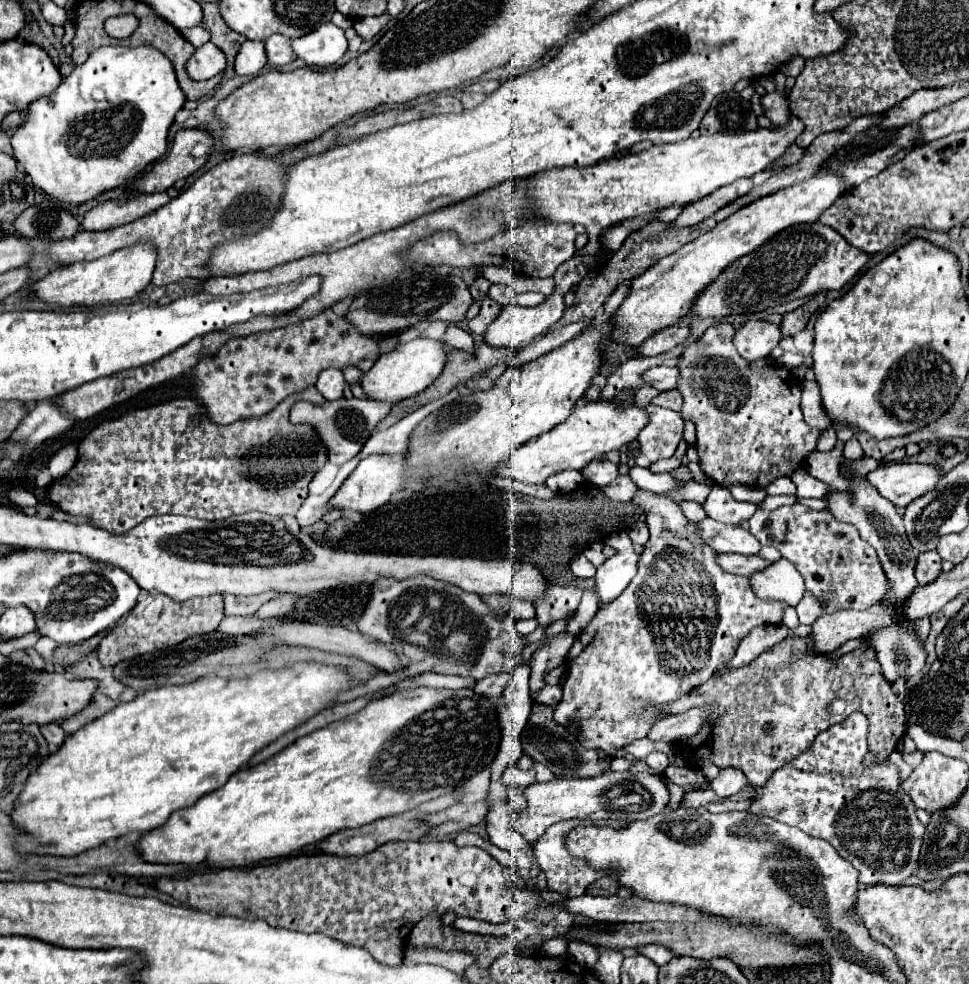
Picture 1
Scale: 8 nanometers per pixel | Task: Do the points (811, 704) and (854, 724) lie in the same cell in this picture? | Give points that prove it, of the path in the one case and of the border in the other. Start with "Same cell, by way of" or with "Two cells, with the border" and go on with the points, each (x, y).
Two cells, with the border (817, 737), (818, 734), (827, 730), (830, 726), (848, 718), (852, 712), (862, 712), (868, 719), (869, 732), (867, 743), (869, 748)

